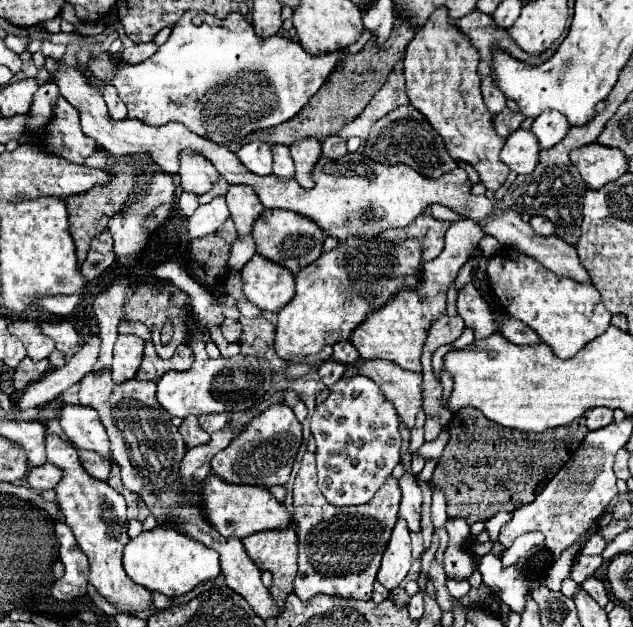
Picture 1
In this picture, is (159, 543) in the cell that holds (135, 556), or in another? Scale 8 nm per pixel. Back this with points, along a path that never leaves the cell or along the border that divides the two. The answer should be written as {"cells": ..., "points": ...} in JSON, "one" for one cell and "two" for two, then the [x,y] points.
{"cells":"one","points":[[148,553]]}

